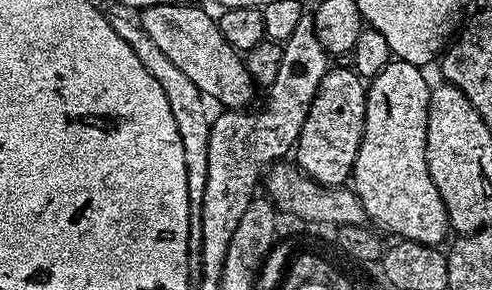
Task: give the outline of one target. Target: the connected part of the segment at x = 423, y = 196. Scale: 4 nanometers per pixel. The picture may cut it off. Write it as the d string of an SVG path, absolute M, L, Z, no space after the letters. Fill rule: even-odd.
M395 59L381 69L367 87L367 104L365 105L365 125L361 145L357 149L357 161L351 170L353 190L361 201L368 220L372 224L380 223L387 231L392 231L399 239L408 239L424 243L430 247L442 244L442 239L449 235L449 224L441 193L429 177L429 165L425 157L427 140L427 110L431 87L425 76L424 68Z

